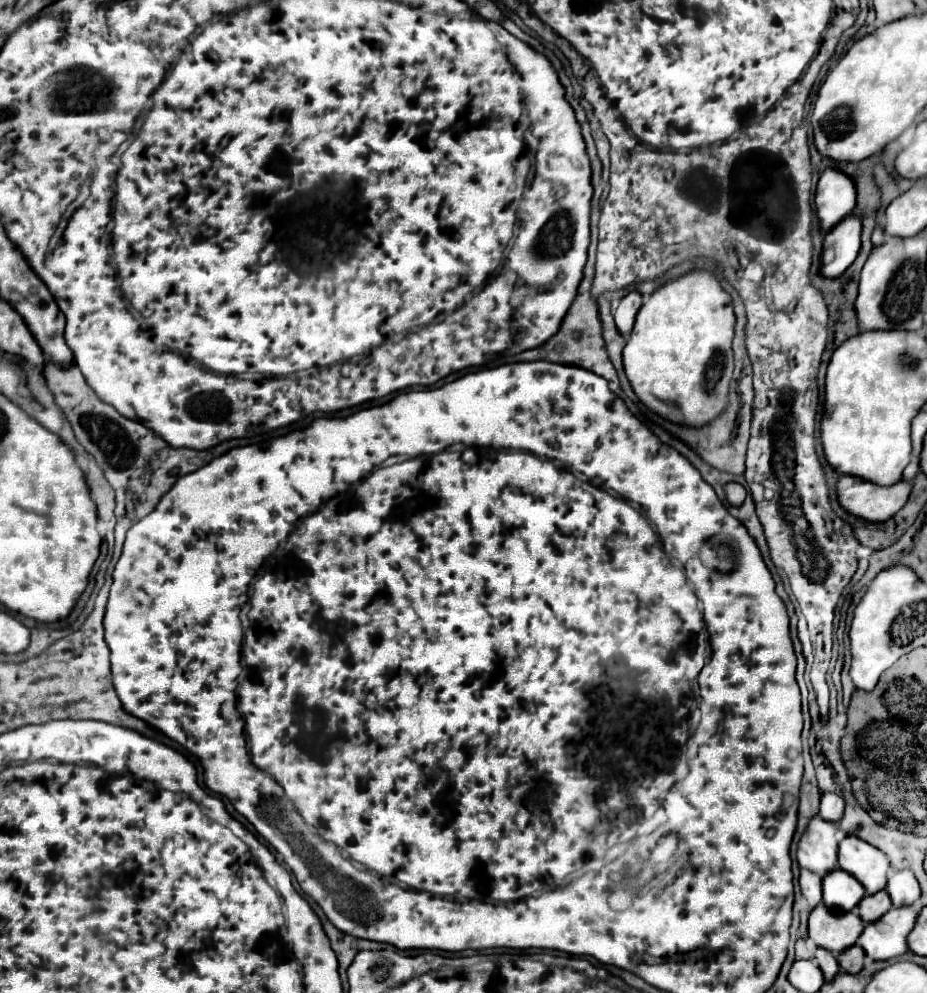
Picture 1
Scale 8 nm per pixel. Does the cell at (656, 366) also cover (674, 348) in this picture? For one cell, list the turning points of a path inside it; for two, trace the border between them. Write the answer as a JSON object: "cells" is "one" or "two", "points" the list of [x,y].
{"cells":"one","points":[[678,364]]}

